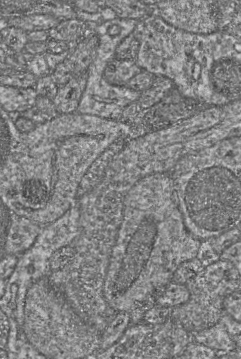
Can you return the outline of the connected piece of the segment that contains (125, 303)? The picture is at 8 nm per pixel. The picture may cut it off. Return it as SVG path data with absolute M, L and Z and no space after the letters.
M156 173L140 179L128 191L124 199L123 219L111 252L103 286L107 302L117 312L129 313L130 324L143 322L145 313L156 304L157 297L161 296L166 285L172 281L179 265L197 258L201 241L194 237L184 224L171 174Z

